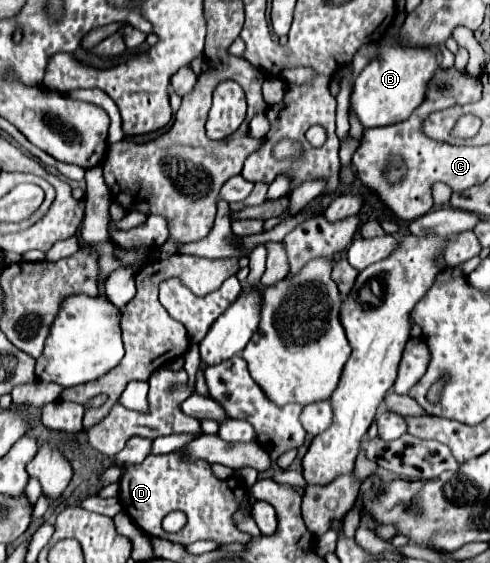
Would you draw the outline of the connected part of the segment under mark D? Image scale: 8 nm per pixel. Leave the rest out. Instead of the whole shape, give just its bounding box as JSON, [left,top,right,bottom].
[119,453,251,545]

